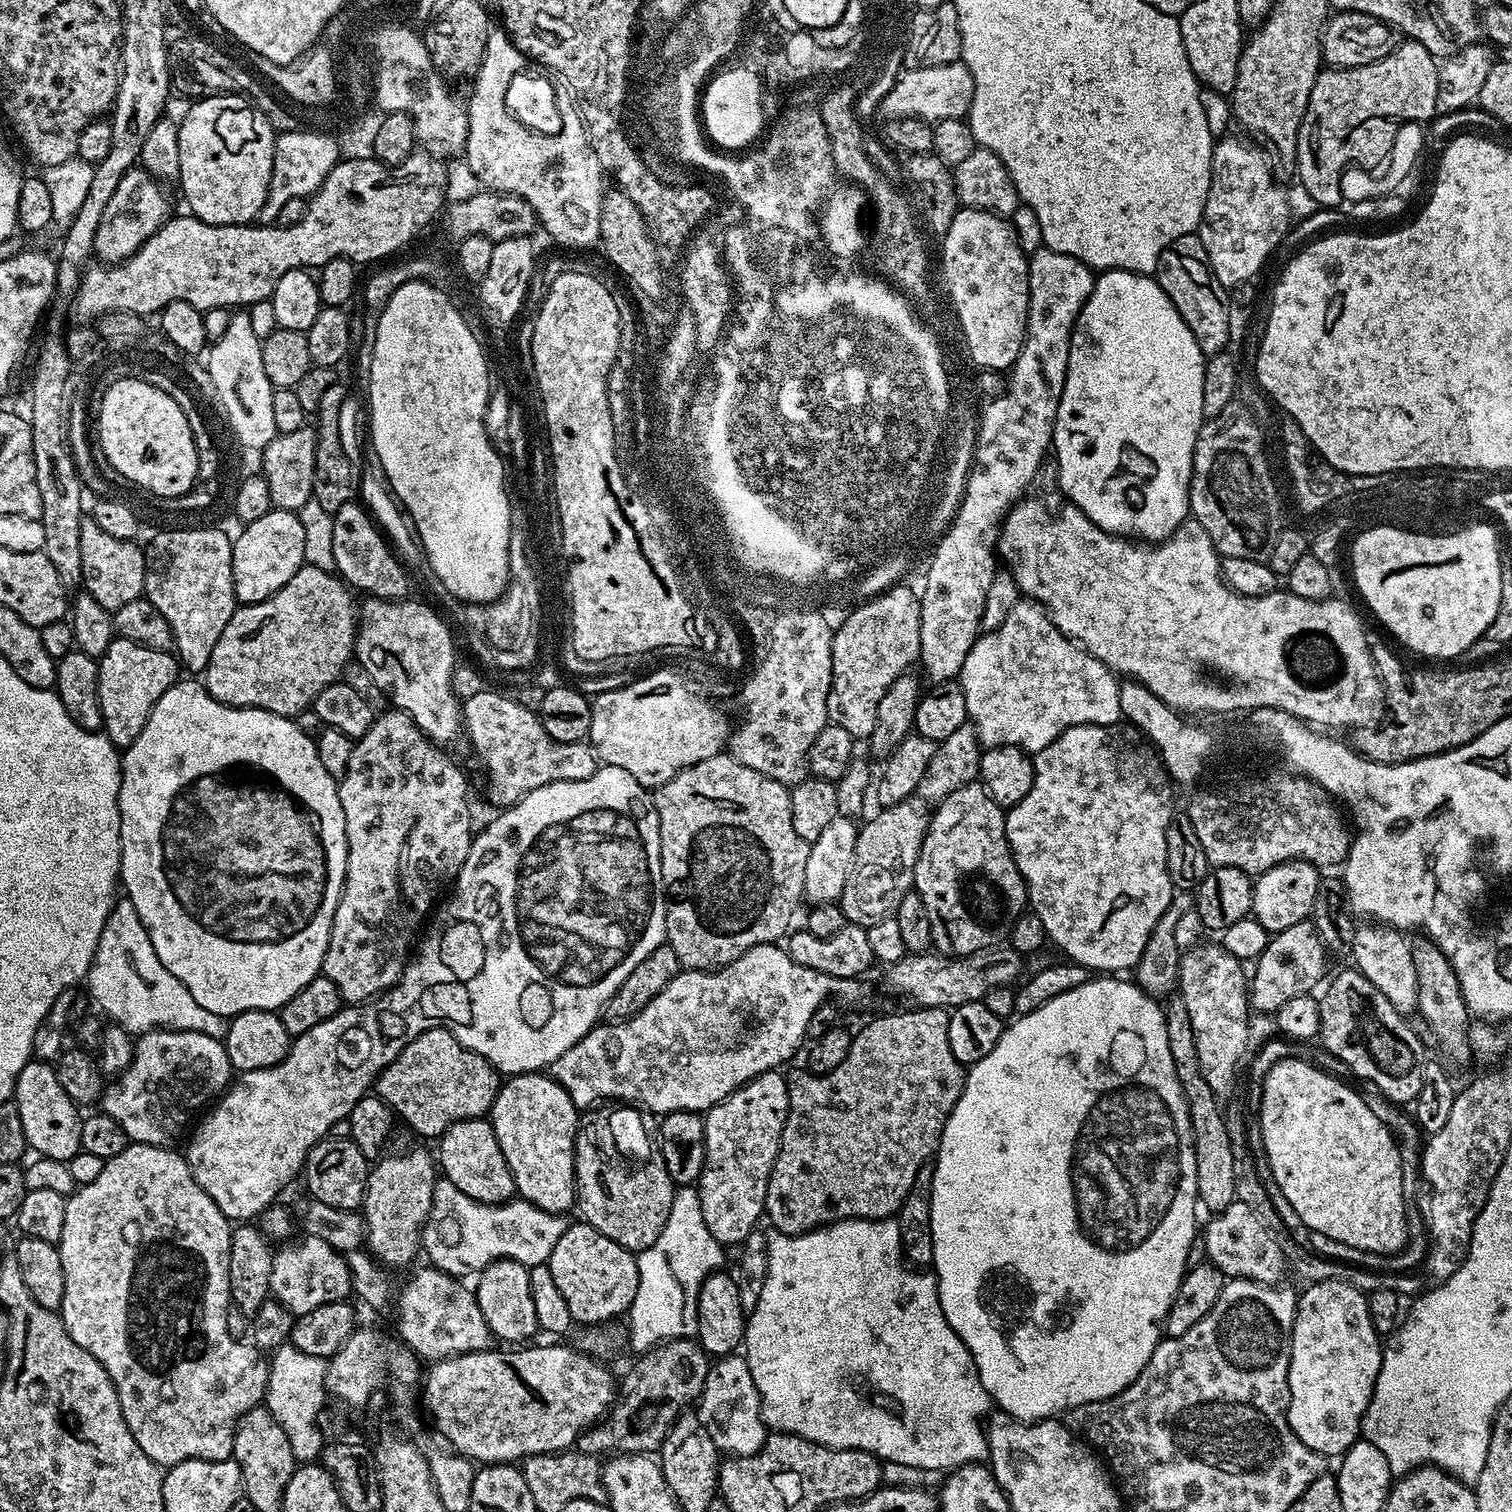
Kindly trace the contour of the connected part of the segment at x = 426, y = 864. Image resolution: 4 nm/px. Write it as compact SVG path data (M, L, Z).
M385 710L373 719L370 730L366 730L366 734L362 734L353 743L350 766L346 770L346 774L339 777L338 787L342 802L342 814L346 818L348 857L346 858L344 888L340 892L340 901L334 910L322 974L326 978L330 978L330 982L334 982L334 986L338 986L341 1001L347 1002L349 1005L359 1006L379 996L381 992L387 992L400 981L400 976L404 972L405 964L410 959L414 941L417 939L422 925L429 919L430 913L437 907L441 897L445 895L444 887L447 884L449 887L455 881L456 875L462 870L462 866L466 862L466 854L470 854L470 846L474 839L474 827L472 828L472 808L468 805L468 780L464 777L463 770L444 752L447 751L441 745L433 744L424 735L423 730L412 721L412 717L406 715L405 712Z

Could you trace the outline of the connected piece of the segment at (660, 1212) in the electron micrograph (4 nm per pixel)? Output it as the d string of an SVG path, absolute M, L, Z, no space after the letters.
M600 1106L589 1111L585 1115L589 1116L585 1120L583 1117L576 1129L576 1204L584 1215L581 1216L583 1223L594 1226L594 1230L606 1234L606 1238L618 1242L618 1246L627 1248L633 1254L645 1252L654 1246L654 1242L658 1242L658 1234L662 1234L666 1218L670 1218L674 1191L660 1149L654 1143L653 1133L652 1136L648 1133L639 1114L632 1106Z

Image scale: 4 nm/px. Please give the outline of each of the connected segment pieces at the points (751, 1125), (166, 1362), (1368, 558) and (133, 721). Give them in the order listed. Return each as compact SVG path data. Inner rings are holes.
M773 1070L756 1076L704 1116L706 1158L698 1181L700 1219L703 1231L720 1244L743 1245L765 1215L766 1186L788 1117L788 1080L782 1073Z
M129 1143L122 1154L104 1161L102 1174L98 1174L94 1182L77 1187L67 1197L66 1222L62 1226L62 1238L58 1245L62 1258L62 1274L66 1278L66 1290L62 1294L58 1315L70 1338L74 1338L74 1342L78 1342L82 1350L98 1358L111 1378L112 1385L116 1387L120 1409L130 1434L134 1434L144 1453L161 1466L171 1466L183 1460L229 1459L240 1419L263 1401L269 1368L269 1361L260 1357L263 1356L261 1349L244 1340L235 1340L227 1333L226 1314L232 1299L228 1267L233 1225L224 1217L222 1210L218 1210L214 1198L210 1198L210 1194L206 1194L202 1186L198 1186L187 1159L178 1153L179 1151L171 1148Z
M1469 523L1463 535L1445 539L1405 535L1404 532L1361 531L1352 544L1352 576L1368 608L1405 644L1424 656L1463 657L1475 640L1483 637L1488 627L1497 623L1502 598L1500 544L1488 524Z
M114 638L110 642L106 654L99 657L98 663L100 665L98 698L102 706L102 718L104 719L102 731L107 736L108 741L115 744L117 749L126 750L132 745L134 738L138 738L138 734L142 734L142 730L146 726L158 698L162 698L164 691L176 683L178 679L178 673L176 673L178 660L172 652L150 650L138 642Z

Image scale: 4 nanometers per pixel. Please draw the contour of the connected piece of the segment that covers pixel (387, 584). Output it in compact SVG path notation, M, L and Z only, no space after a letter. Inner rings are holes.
M353 502L332 513L332 518L333 556L335 571L340 579L357 593L368 592L364 594L377 600L405 599L410 592L408 573L401 557L390 547L369 509L367 512L360 502Z

